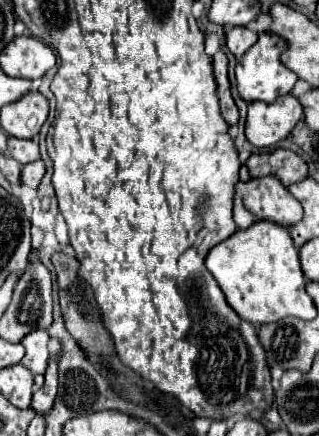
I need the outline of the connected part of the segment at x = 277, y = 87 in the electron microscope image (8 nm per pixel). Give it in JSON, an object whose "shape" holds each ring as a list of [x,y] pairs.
{"shape":[[[259,33],[259,41],[241,57],[237,69],[235,69],[235,77],[237,77],[237,91],[245,101],[265,101],[271,103],[275,101],[279,95],[287,95],[291,93],[297,75],[287,69],[281,63],[281,53],[287,49],[287,41],[279,35],[273,33]]]}

